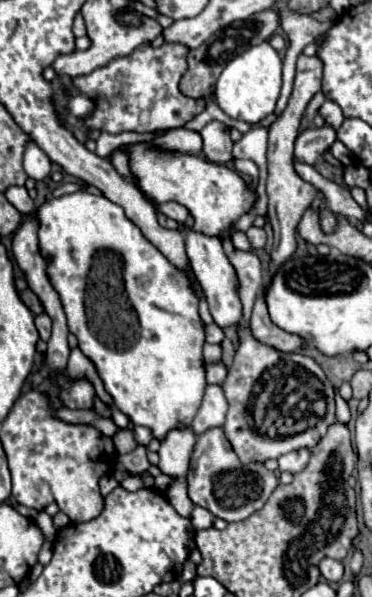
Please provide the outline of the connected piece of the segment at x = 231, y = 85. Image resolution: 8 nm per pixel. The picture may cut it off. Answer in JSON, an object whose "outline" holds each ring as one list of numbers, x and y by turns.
{"outline":[[267,41,247,49,245,53,229,61,221,77,217,79,217,87,215,87,217,105,233,119,259,123,263,117,267,117,275,109,277,97,281,91,281,69,283,69,283,61,279,53]]}

